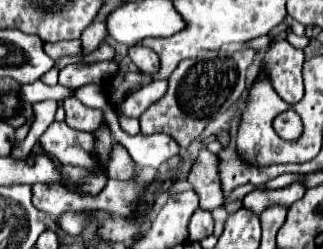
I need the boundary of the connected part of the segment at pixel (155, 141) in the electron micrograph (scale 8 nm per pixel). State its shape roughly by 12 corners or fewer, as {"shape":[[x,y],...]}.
{"shape":[[107,116],[113,138],[139,166],[161,166],[179,154],[167,134],[129,136]]}

